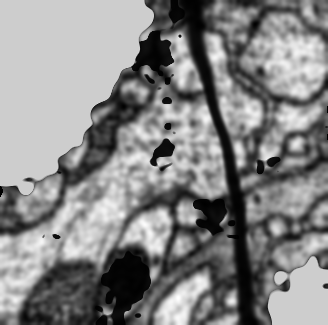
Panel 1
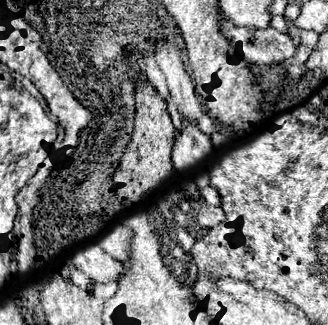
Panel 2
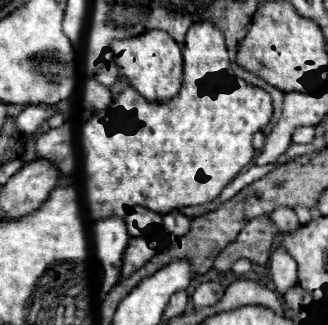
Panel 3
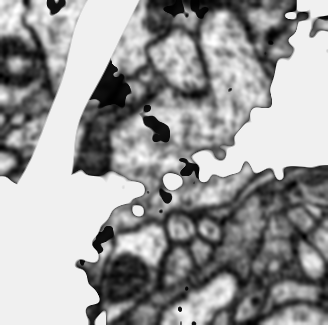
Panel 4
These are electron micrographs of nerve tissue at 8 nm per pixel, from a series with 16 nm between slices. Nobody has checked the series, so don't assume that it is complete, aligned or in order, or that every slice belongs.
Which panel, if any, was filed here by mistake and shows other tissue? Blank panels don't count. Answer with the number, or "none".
2

